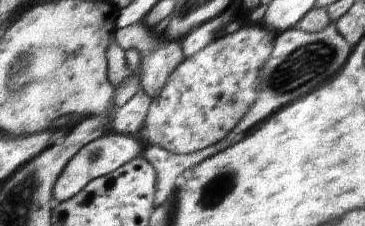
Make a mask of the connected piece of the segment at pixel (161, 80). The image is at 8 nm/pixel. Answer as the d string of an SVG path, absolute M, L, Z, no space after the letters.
M142 22L135 23L130 27L119 28L116 33L115 42L124 50L138 49L139 58L139 85L151 98L157 96L163 85L167 82L168 76L175 70L175 67L185 58L181 45L175 41L166 40L161 35L152 34L151 28Z

